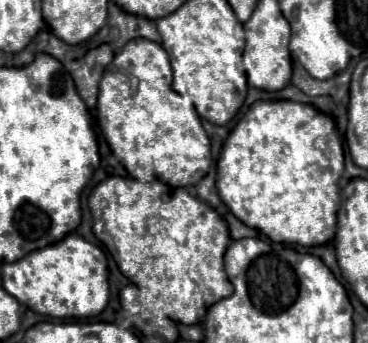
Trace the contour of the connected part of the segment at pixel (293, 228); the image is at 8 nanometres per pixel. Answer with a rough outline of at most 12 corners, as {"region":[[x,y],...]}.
{"region":[[255,101],[217,191],[275,243],[335,237],[343,145],[325,113]]}

